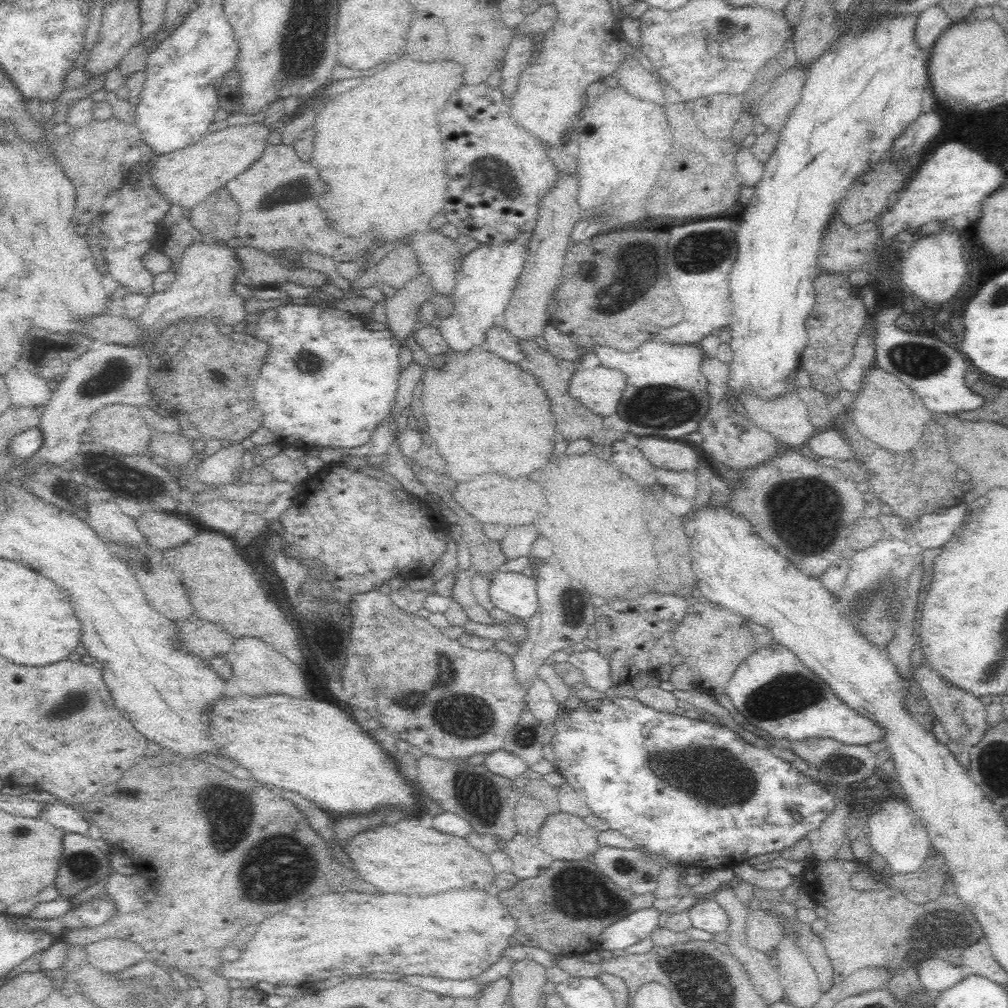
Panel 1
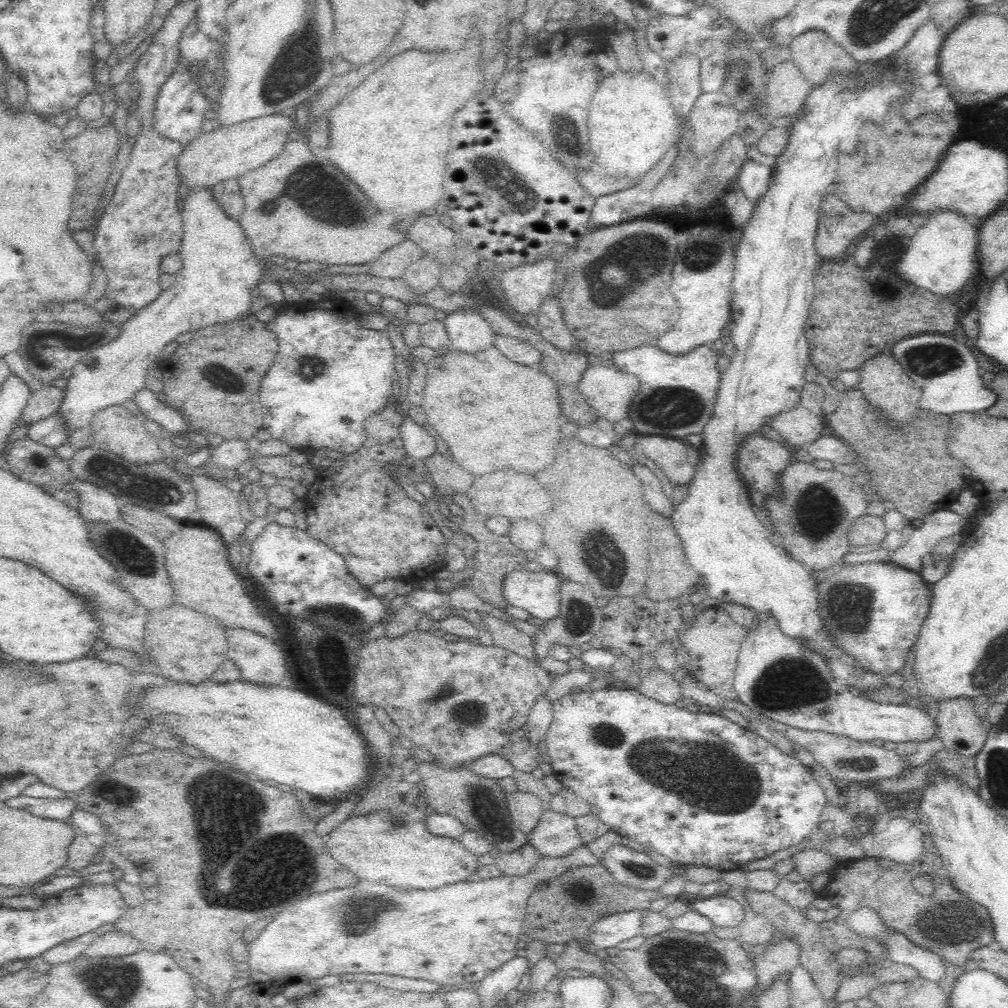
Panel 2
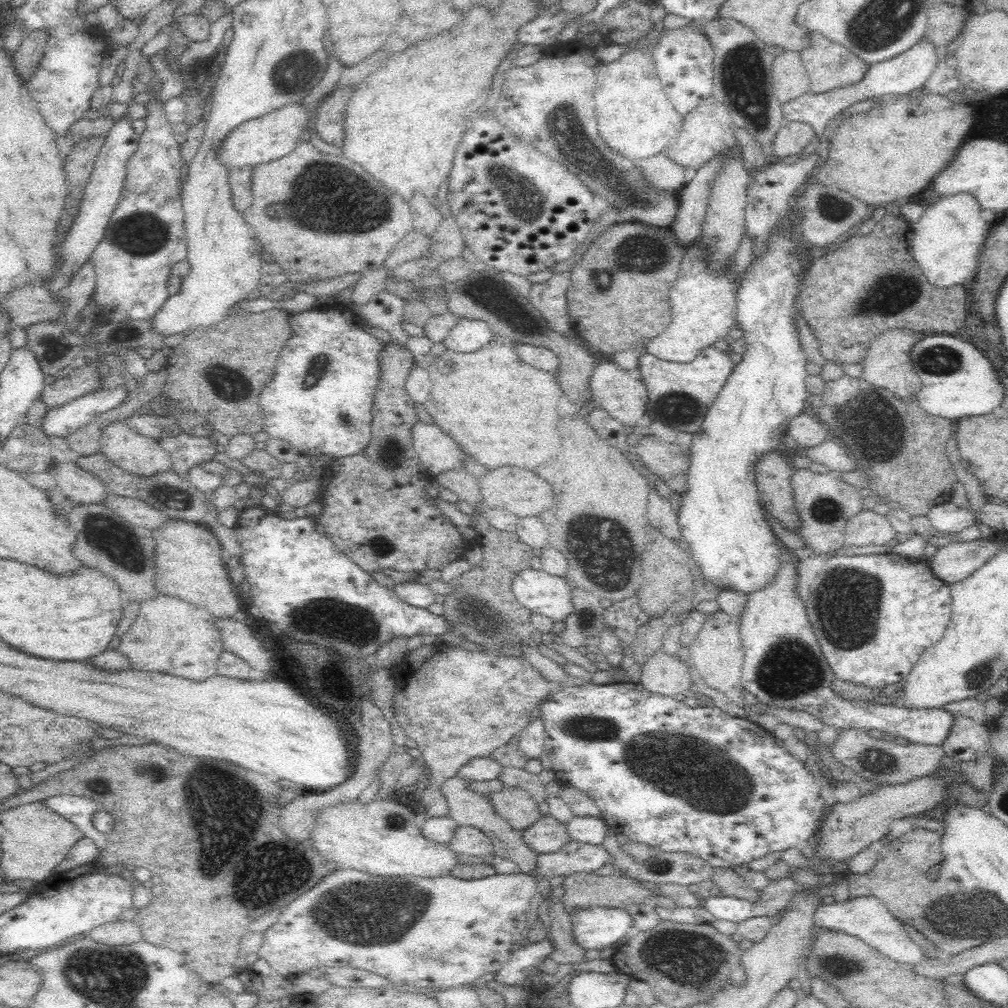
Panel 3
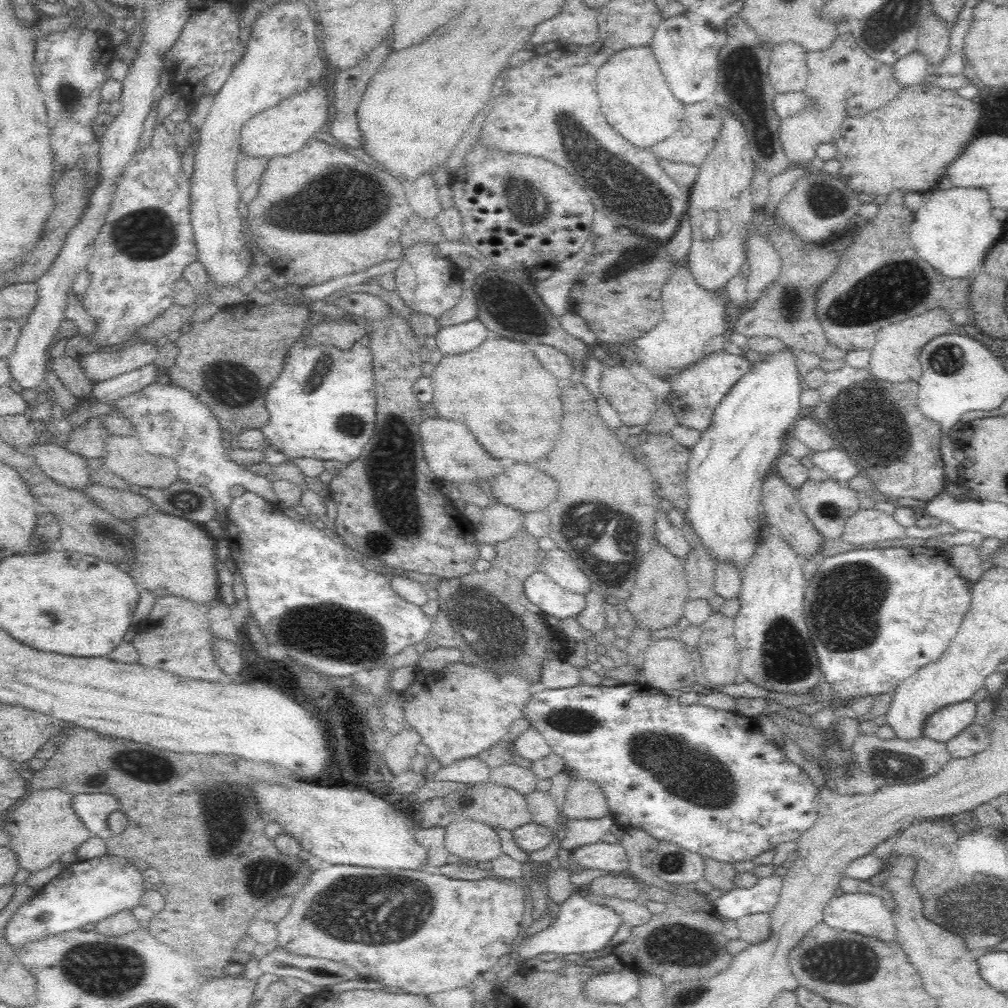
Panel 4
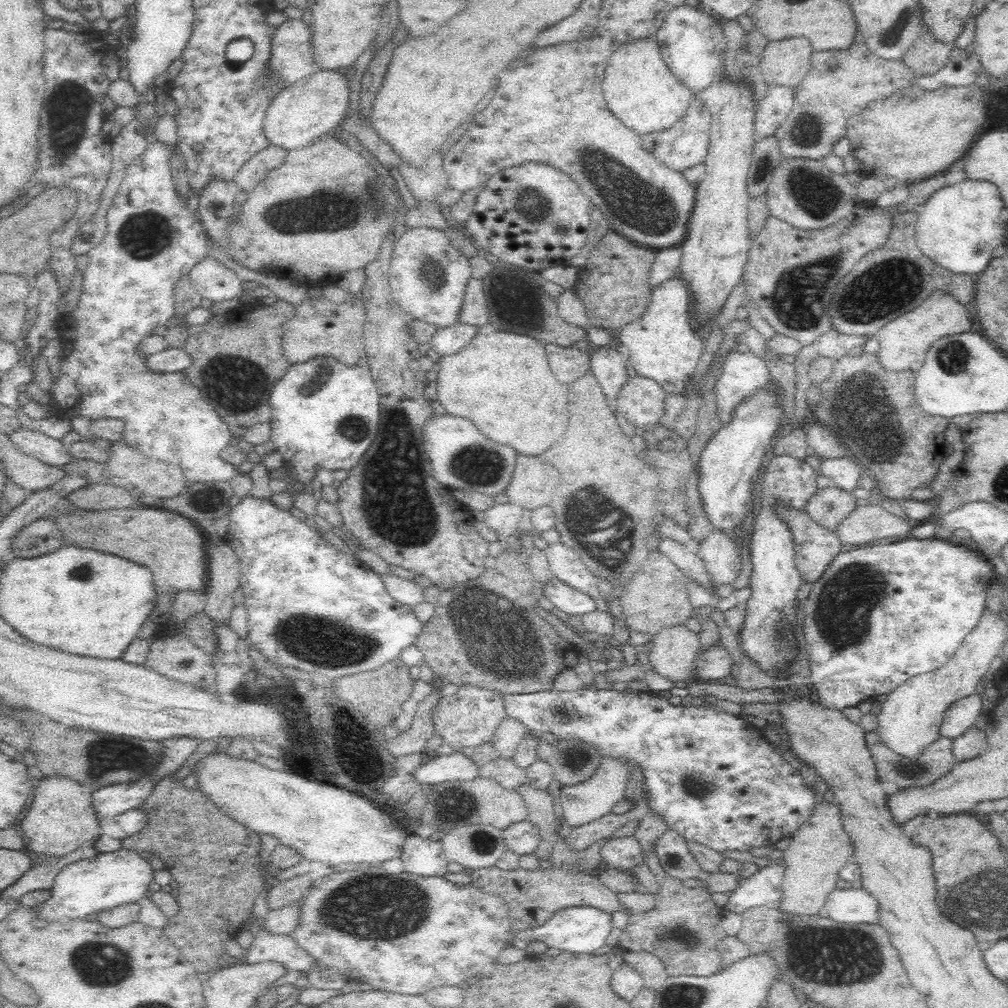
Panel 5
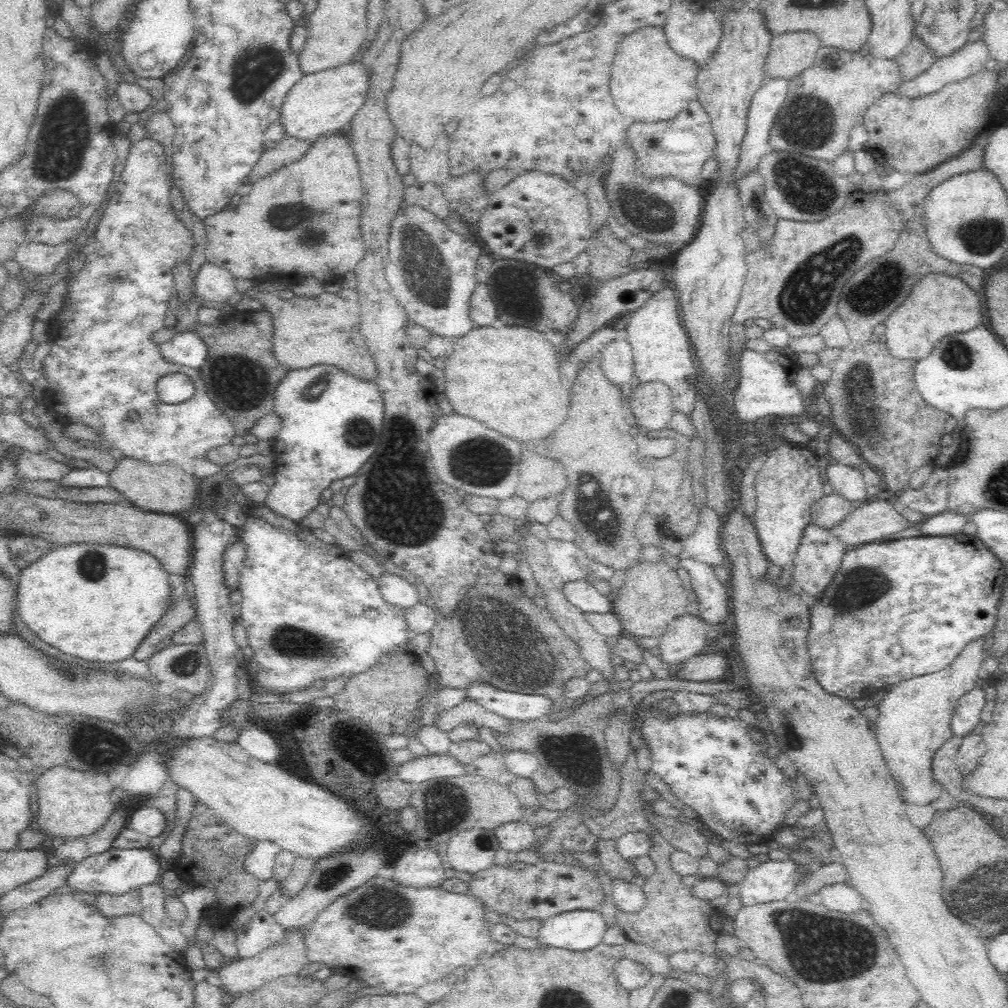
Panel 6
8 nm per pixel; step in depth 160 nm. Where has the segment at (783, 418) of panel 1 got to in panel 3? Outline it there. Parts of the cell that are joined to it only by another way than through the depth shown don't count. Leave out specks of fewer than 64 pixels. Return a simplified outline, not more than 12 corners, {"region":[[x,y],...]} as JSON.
{"region":[[800,413],[788,422],[787,434],[803,450],[830,437],[816,416]]}

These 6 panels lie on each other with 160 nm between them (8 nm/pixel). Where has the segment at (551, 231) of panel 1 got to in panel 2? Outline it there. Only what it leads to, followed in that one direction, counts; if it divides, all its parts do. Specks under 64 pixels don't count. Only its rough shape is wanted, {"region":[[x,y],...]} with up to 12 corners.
{"region":[[544,256],[500,277],[508,306],[536,315],[559,260]]}

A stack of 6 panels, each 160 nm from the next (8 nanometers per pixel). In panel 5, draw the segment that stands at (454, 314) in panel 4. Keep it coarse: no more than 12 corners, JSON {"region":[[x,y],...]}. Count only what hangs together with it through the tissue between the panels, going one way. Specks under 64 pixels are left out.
{"region":[[468,279],[457,322],[488,322],[481,279]]}

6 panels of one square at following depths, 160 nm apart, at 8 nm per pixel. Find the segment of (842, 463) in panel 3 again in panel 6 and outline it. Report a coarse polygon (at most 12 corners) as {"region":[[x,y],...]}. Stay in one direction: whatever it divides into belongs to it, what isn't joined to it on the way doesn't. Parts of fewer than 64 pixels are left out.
{"region":[[842,463],[825,466],[832,492],[866,501],[859,469]]}

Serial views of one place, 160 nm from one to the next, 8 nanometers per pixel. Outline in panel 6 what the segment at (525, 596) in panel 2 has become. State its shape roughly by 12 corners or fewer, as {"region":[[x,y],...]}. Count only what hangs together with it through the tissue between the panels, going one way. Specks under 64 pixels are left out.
{"region":[[594,581],[565,583],[562,593],[582,612],[610,613],[613,599]]}

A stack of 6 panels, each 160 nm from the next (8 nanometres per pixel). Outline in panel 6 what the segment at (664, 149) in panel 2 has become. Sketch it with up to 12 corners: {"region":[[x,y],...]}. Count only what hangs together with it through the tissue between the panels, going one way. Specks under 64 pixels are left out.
{"region":[[663,25],[623,37],[610,70],[634,124],[672,120],[697,99],[698,65]]}

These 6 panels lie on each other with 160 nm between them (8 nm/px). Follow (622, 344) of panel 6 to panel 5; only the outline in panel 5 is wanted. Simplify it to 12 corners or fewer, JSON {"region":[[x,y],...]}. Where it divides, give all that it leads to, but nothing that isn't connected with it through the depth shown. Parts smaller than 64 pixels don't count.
{"region":[[595,348],[591,358],[606,403],[628,382],[625,351]]}

